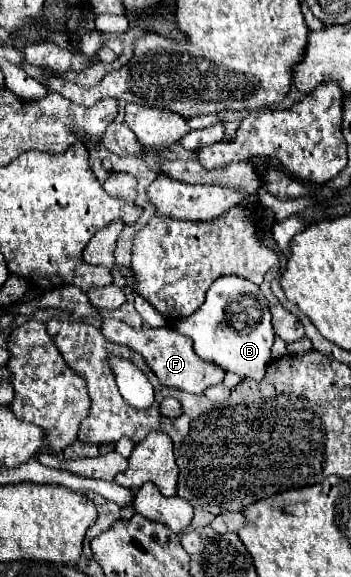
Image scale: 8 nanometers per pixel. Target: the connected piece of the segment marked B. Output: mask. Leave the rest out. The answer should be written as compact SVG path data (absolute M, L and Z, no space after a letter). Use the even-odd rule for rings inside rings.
M221 276L217 278L203 302L203 306L177 322L171 324L175 332L189 336L197 356L203 360L219 364L223 370L235 372L241 378L261 380L267 364L271 362L273 346L273 324L269 312L269 300L261 294L259 286L241 276Z

